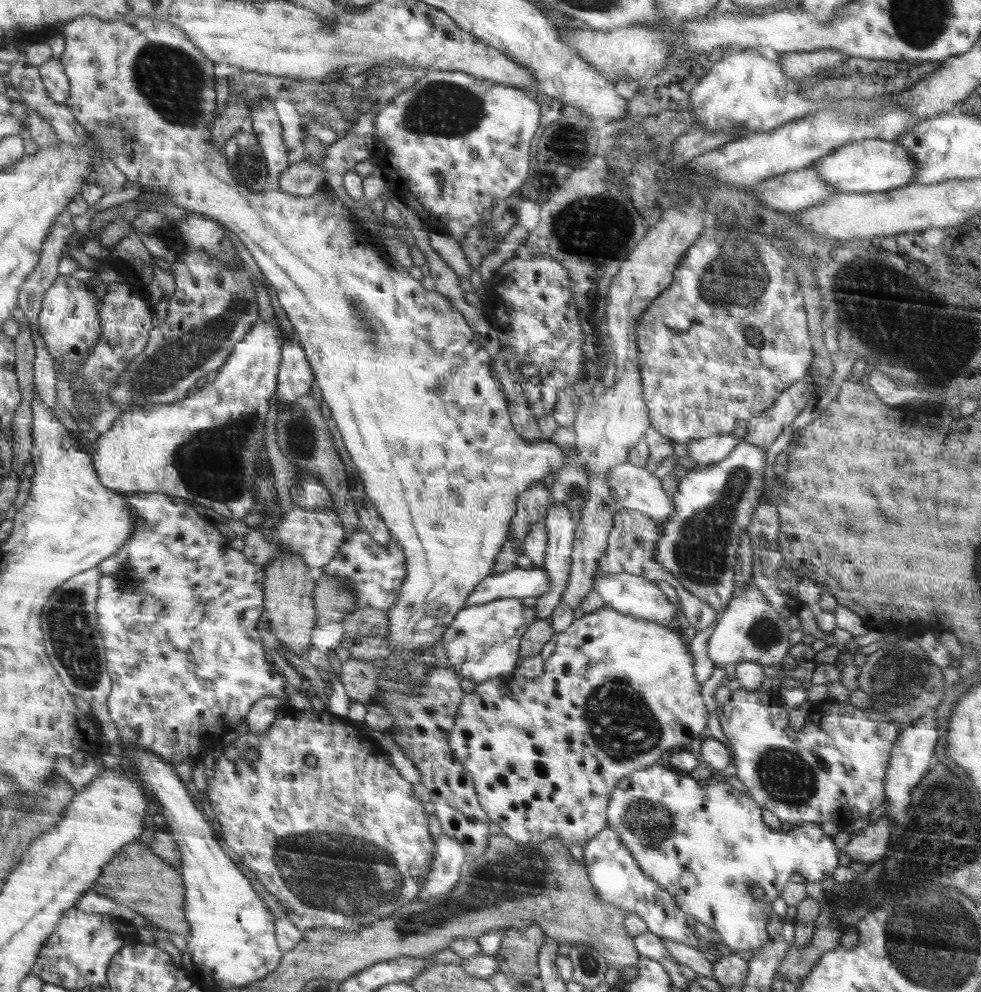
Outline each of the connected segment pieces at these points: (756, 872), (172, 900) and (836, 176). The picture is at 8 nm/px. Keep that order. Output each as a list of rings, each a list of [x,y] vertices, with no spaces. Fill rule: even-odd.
[[[658,763],[654,766],[638,770],[630,774],[624,780],[624,783],[621,785],[624,790],[617,790],[612,793],[610,804],[607,806],[607,826],[619,832],[624,846],[627,846],[628,850],[631,850],[635,861],[639,863],[640,870],[643,870],[644,874],[648,875],[648,878],[654,880],[656,884],[660,884],[663,890],[670,893],[676,899],[676,903],[679,904],[680,910],[692,916],[694,922],[700,922],[704,924],[704,926],[708,926],[708,928],[712,928],[717,933],[720,933],[722,943],[726,944],[732,952],[750,950],[763,946],[766,944],[766,940],[770,939],[768,934],[766,934],[766,920],[769,920],[768,912],[772,912],[770,904],[772,904],[772,900],[774,900],[776,896],[780,896],[780,892],[784,890],[784,886],[786,886],[786,882],[790,880],[790,876],[796,872],[796,874],[801,874],[809,883],[820,882],[820,880],[831,877],[839,866],[840,852],[844,851],[844,849],[837,848],[833,837],[826,835],[824,831],[820,829],[820,825],[814,823],[797,824],[791,831],[786,832],[786,834],[784,834],[784,832],[776,832],[776,830],[766,826],[766,824],[762,822],[760,805],[756,804],[755,799],[750,798],[748,794],[738,792],[738,789],[732,787],[732,785],[729,785],[727,782],[721,782],[717,785],[718,796],[714,796],[716,788],[712,785],[712,792],[710,792],[710,798],[708,798],[708,794],[704,792],[704,786],[700,786],[693,777],[680,776],[680,772],[670,772],[670,768],[660,768],[660,764]],[[752,886],[759,886],[764,890],[762,898],[758,899],[752,896],[750,893]]]
[[[142,842],[126,846],[110,861],[93,890],[134,909],[168,932],[176,933],[185,939],[191,935],[192,924],[186,912],[188,890],[183,872],[170,865],[170,862],[164,861],[150,846],[146,847]]]
[[[865,138],[832,150],[826,157],[813,162],[819,178],[837,188],[840,193],[881,193],[914,184],[917,164],[897,141]]]

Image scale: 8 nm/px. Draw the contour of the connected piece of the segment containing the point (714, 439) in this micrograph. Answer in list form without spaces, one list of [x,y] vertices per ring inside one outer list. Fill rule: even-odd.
[[[734,434],[713,435],[712,437],[688,442],[688,456],[696,464],[696,468],[706,467],[724,460],[740,440]]]

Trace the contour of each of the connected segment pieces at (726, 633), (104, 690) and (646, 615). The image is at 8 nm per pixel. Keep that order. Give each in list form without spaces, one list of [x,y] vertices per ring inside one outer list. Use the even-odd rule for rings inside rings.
[[[753,577],[744,589],[729,602],[727,609],[717,620],[716,628],[708,639],[707,653],[715,667],[738,665],[744,662],[756,662],[763,667],[778,665],[788,652],[788,618],[782,618],[777,610],[763,595],[759,586],[755,585]]]
[[[96,567],[74,576],[64,586],[60,586],[44,607],[43,629],[47,640],[47,654],[66,688],[91,705],[92,714],[100,722],[103,738],[110,743],[119,743],[122,741],[121,732],[109,709],[114,681],[108,668],[108,649],[99,629],[98,603],[102,577],[101,570]]]
[[[599,572],[593,578],[593,591],[600,595],[605,604],[622,614],[632,615],[639,619],[659,622],[669,628],[678,627],[676,610],[678,605],[670,603],[660,588],[653,582],[627,572],[608,574]]]

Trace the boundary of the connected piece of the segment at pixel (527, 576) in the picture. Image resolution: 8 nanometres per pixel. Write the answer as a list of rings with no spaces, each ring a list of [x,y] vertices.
[[[517,567],[500,574],[488,575],[480,581],[467,598],[467,606],[485,605],[500,598],[537,597],[550,587],[549,576],[543,567],[532,567],[528,570]]]

